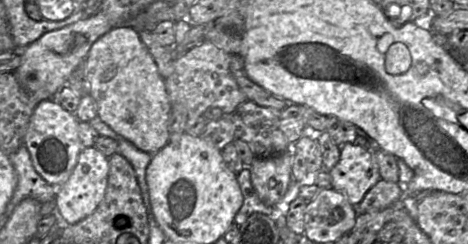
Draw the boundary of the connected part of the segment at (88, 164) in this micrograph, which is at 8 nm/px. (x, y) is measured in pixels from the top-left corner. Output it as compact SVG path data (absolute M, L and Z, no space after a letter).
M95 146L83 147L76 166L67 181L57 187L56 206L68 224L75 224L91 215L104 199L109 175L109 158Z

